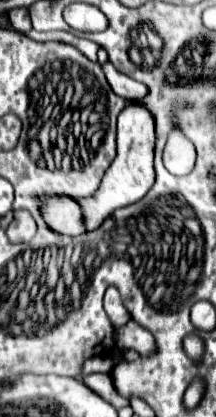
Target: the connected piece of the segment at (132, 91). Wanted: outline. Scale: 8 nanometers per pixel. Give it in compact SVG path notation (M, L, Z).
M110 62L104 64L104 72L106 72L106 78L108 78L108 84L112 86L112 90L118 96L122 96L122 98L126 98L130 102L142 100L146 96L146 86L144 84L140 84L134 78L118 72Z

